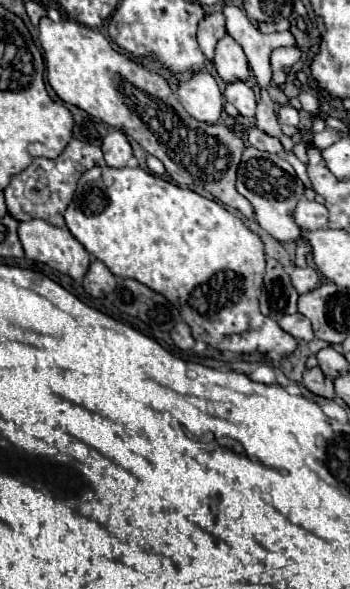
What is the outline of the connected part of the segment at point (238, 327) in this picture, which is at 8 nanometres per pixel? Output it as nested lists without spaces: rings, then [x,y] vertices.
[[[105,165],[93,167],[85,175],[81,175],[75,195],[65,211],[65,223],[73,237],[95,259],[101,259],[113,275],[137,279],[139,283],[145,283],[153,291],[165,295],[169,301],[177,301],[175,307],[189,323],[195,339],[205,341],[221,351],[233,351],[235,345],[237,353],[277,351],[281,355],[291,355],[297,349],[299,341],[259,311],[257,299],[261,294],[265,275],[261,239],[251,233],[243,225],[243,221],[229,213],[223,205],[201,197],[191,189],[181,189],[175,183],[155,177],[141,167],[113,169]]]

